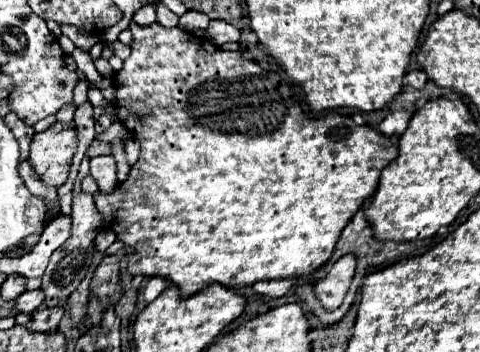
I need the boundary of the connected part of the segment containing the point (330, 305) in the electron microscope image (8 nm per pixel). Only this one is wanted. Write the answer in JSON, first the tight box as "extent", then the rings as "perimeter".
{"extent":[316,255,354,311],"perimeter":[[[344,255],[330,267],[330,273],[324,279],[316,281],[316,299],[326,311],[334,311],[336,307],[340,307],[354,275],[354,267],[354,255]]]}

